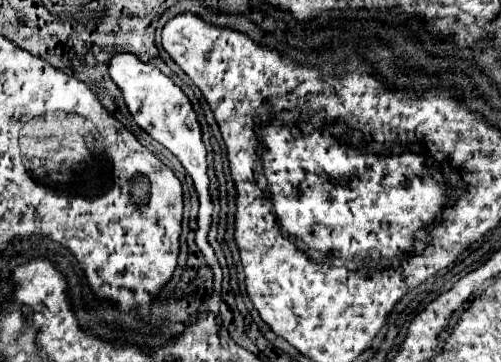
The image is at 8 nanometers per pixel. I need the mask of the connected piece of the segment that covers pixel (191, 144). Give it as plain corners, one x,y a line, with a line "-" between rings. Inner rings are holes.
117,53
109,61
109,75
113,83
121,89
125,103
129,107
129,113
133,115
135,123
151,135
155,141
159,141
163,147
167,147
185,167
185,171
191,175
195,183
195,191
199,195
199,215
197,215
197,233
195,233
195,245
199,251
207,245
207,231
211,225
211,197
209,197
209,177
207,177
207,151
201,141
201,129
197,123
197,115
193,111
193,105
189,97
169,79
165,77
157,67
151,67
149,63
143,63
133,53

